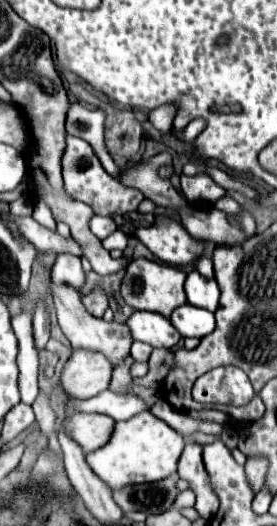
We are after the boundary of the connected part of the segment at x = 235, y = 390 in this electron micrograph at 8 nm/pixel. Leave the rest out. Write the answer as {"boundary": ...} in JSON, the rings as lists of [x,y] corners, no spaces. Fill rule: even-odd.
{"boundary":[[[220,366],[202,374],[194,388],[192,396],[202,404],[232,404],[242,406],[252,400],[254,390],[248,376],[236,366]]]}

